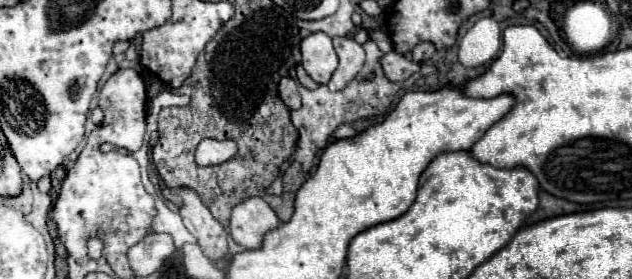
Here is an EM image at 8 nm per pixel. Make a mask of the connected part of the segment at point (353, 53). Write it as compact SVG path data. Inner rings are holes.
M336 37L334 39L334 49L338 53L338 69L332 73L332 79L328 81L330 91L340 91L346 87L362 69L364 65L364 49L358 45L352 37Z

